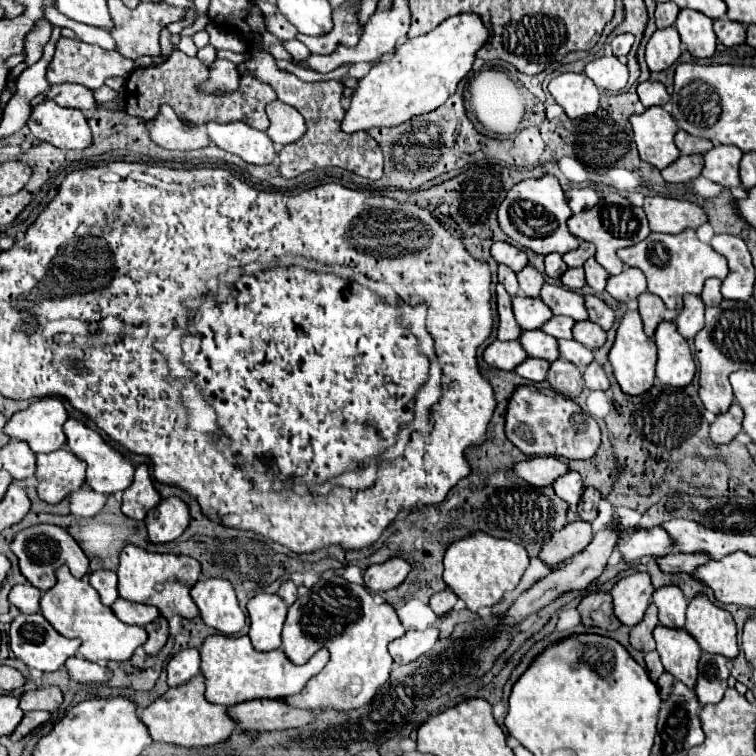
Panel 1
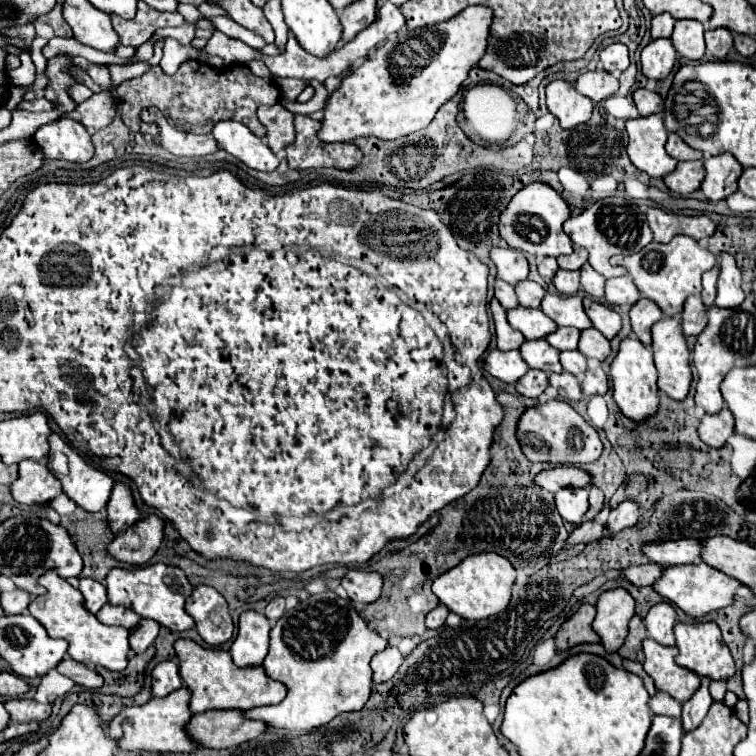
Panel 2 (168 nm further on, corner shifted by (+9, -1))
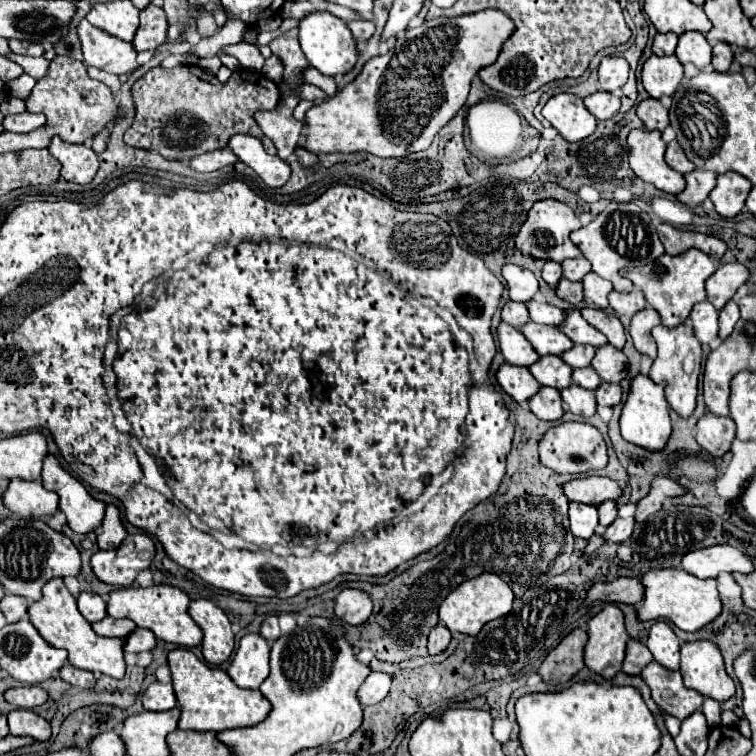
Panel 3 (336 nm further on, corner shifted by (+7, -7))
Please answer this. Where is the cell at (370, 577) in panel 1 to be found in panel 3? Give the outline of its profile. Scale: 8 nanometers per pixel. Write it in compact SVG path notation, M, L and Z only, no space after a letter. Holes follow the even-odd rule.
M343 589L335 599L335 617L351 623L361 625L373 613L371 597L361 589Z

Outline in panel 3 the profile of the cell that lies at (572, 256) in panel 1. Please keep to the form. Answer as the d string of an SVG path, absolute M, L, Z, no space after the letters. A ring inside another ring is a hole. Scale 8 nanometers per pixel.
M583 255L563 261L563 277L567 277L569 281L581 281L589 271L591 271L591 263Z

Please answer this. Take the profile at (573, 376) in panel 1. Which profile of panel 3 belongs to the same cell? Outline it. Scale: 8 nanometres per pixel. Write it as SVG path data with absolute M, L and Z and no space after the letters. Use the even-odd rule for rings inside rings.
M565 387L561 391L561 397L563 397L563 403L565 403L565 409L569 409L571 413L575 415L581 415L581 417L591 417L595 413L595 395L583 387Z

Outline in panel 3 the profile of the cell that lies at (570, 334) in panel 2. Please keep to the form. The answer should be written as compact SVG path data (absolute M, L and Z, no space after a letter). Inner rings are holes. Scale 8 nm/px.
M575 343L571 347L571 351L565 351L561 357L563 357L565 363L569 363L573 369L577 369L577 367L591 365L593 355L595 355L595 347L591 347L591 345L577 345Z

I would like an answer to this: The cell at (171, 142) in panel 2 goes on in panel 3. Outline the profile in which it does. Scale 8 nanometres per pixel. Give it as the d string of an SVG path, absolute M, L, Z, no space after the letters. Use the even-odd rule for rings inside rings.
M225 147L225 149L219 149L219 151L209 151L209 153L203 153L203 155L197 155L197 157L191 157L189 159L189 165L195 169L195 171L215 171L215 169L221 169L225 165L231 165L235 163L237 157L231 155L231 151Z

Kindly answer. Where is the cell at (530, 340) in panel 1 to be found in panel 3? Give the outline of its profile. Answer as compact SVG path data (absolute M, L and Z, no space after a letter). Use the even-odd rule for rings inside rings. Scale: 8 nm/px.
M557 355L539 357L539 361L529 367L529 371L541 385L555 389L565 389L571 385L571 367L567 367L567 363L563 363L563 359Z

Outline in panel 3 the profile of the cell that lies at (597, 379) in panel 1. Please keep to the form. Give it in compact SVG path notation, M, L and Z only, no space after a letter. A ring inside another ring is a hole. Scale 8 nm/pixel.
M603 381L597 389L595 389L595 399L597 405L617 405L621 401L621 385L619 383L607 383Z

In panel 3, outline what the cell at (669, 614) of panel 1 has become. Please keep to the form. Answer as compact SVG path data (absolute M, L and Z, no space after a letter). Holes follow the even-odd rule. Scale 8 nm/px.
M667 621L653 623L647 647L657 663L661 663L667 669L679 669L679 639Z

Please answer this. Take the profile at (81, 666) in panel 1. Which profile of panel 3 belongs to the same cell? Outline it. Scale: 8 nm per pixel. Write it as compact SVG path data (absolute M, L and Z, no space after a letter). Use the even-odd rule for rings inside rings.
M65 665L61 671L61 679L73 687L81 687L81 689L93 689L97 679L91 671L83 671L83 669L77 669L77 667L71 667L71 665Z

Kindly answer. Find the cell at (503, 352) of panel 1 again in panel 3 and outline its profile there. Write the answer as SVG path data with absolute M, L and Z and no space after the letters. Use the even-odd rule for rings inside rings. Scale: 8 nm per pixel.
M503 363L495 377L497 383L503 387L503 391L511 395L517 403L525 403L529 397L535 395L535 391L539 391L539 383L527 367L515 367L511 363Z

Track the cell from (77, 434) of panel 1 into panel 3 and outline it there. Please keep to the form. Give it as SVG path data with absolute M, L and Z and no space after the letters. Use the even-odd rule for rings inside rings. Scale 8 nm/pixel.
M55 455L43 459L43 485L59 495L59 509L67 515L67 523L77 533L89 533L103 521L107 503L89 495L83 481L73 477Z

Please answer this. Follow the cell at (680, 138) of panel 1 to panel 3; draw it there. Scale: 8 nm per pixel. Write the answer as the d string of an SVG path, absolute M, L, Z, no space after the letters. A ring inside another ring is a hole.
M671 141L671 143L667 145L665 161L667 161L675 171L679 171L679 173L683 173L683 175L695 169L695 165L685 157L685 153L683 153L683 149L681 149L681 145L679 145L677 141Z

